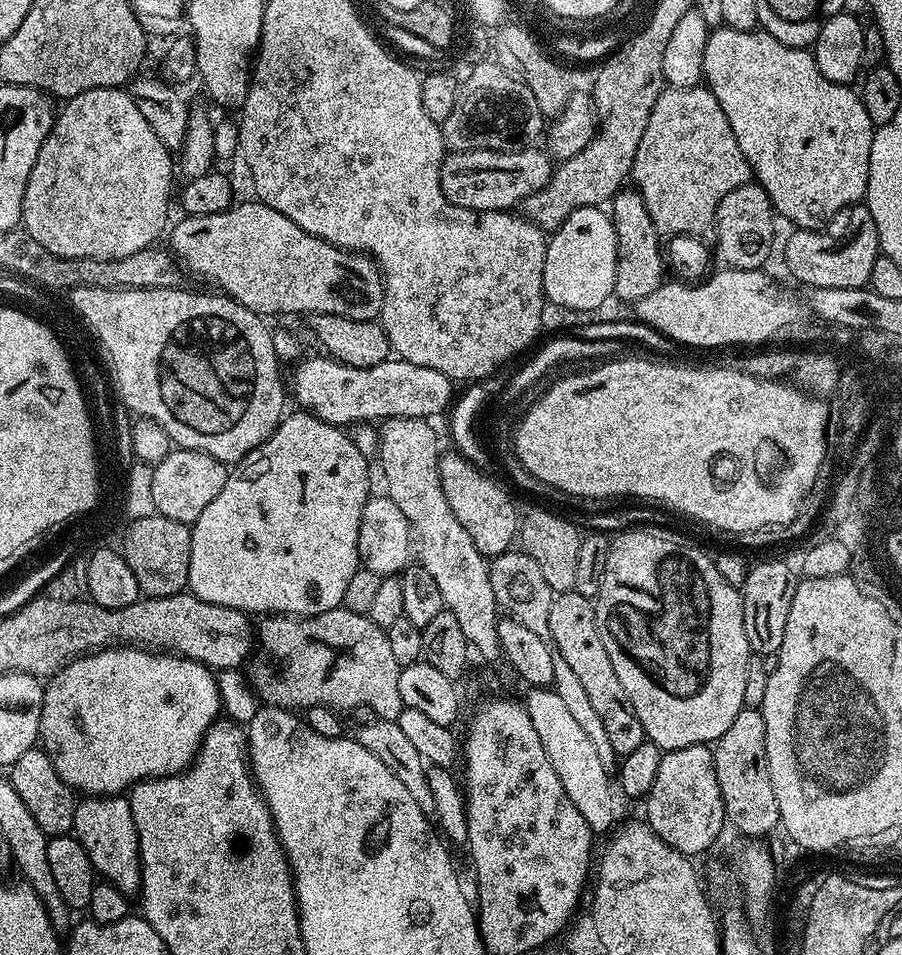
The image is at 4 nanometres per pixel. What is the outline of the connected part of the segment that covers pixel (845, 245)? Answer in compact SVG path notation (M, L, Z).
M869 215L863 217L860 229L846 240L835 240L827 236L827 231L813 230L810 228L796 228L793 236L784 244L784 264L788 272L796 280L808 284L809 289L813 288L863 288L868 284L870 270L874 270L874 262L877 256L881 255L880 239L874 218Z

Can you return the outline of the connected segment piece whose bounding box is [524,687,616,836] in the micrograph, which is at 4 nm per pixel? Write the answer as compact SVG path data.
M552 688L527 689L528 694L524 697L524 705L530 714L534 730L542 741L543 749L550 758L567 797L573 802L575 809L582 814L587 824L595 835L608 831L616 816L614 812L614 786L610 784L611 773L602 764L591 739L583 731L582 726L571 716L570 709L563 702L559 691Z

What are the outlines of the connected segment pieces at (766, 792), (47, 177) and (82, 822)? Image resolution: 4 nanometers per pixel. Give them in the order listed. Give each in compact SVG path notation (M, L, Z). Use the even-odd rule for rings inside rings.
M743 708L730 722L726 734L712 748L714 770L721 787L726 820L748 838L764 838L780 824L778 801L774 798L774 786L770 786L770 766L766 762L766 722L759 708Z
M95 88L86 90L82 94L71 97L64 109L55 113L52 129L42 142L42 150L38 150L38 162L34 162L34 170L30 170L30 178L26 182L26 194L24 195L24 215L22 217L22 228L50 254L58 254L62 258L126 258L126 254L138 254L138 250L153 247L156 240L169 227L168 224L168 203L173 203L174 188L172 192L172 172L174 176L173 153L150 130L150 122L138 110L135 100L124 88Z
M85 795L74 810L72 832L76 841L84 847L92 863L93 873L101 881L115 886L125 896L135 897L141 891L140 882L140 839L134 826L134 814L130 810L127 795Z

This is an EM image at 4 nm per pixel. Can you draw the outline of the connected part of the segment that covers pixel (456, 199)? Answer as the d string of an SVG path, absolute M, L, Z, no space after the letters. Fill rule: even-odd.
M540 146L519 148L516 152L494 150L449 151L442 162L442 194L454 206L479 212L507 212L523 205L524 199L546 186L554 171L554 161ZM516 204L516 205L515 205Z

